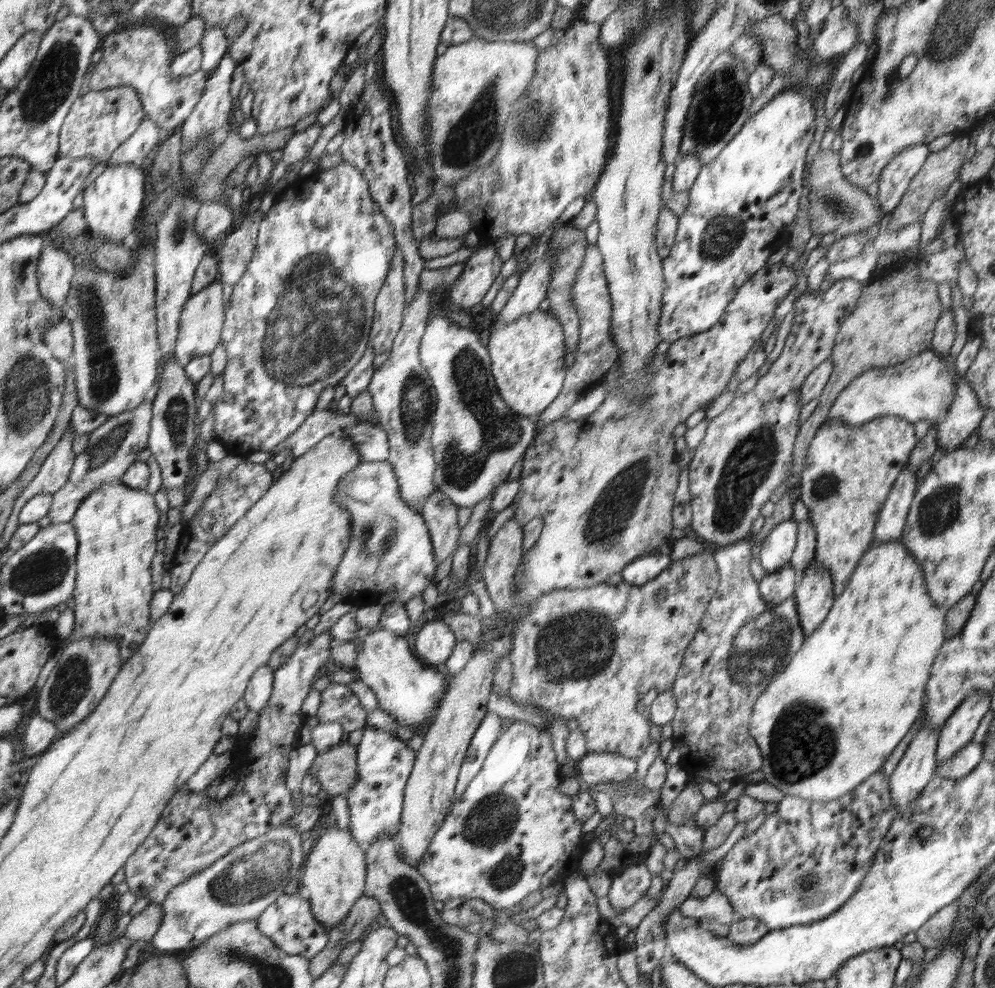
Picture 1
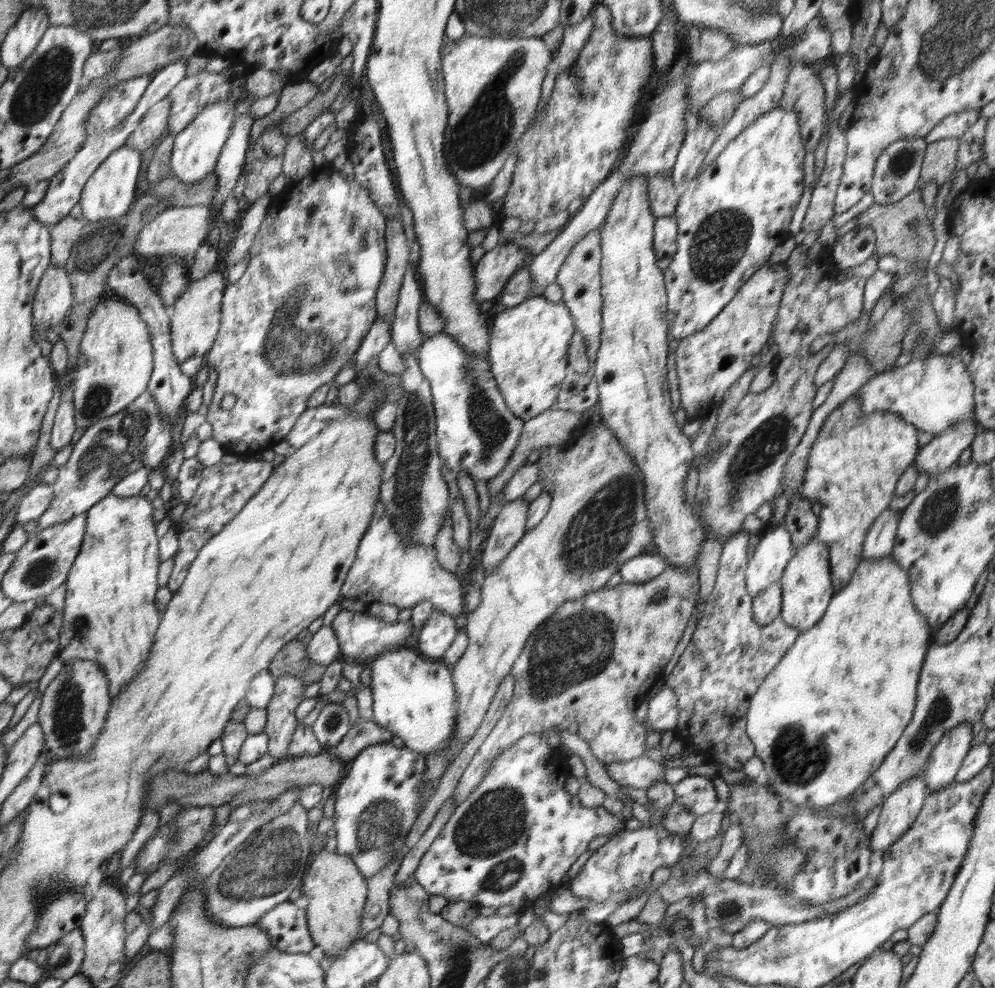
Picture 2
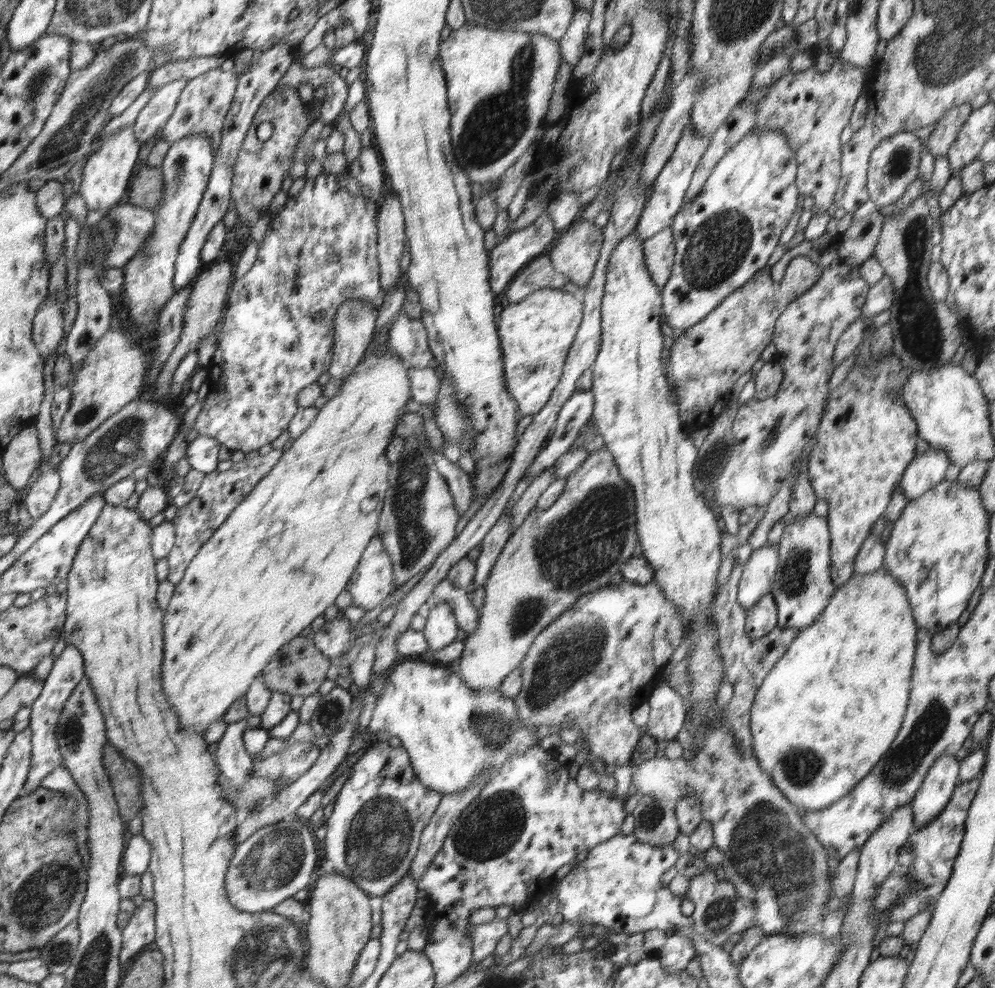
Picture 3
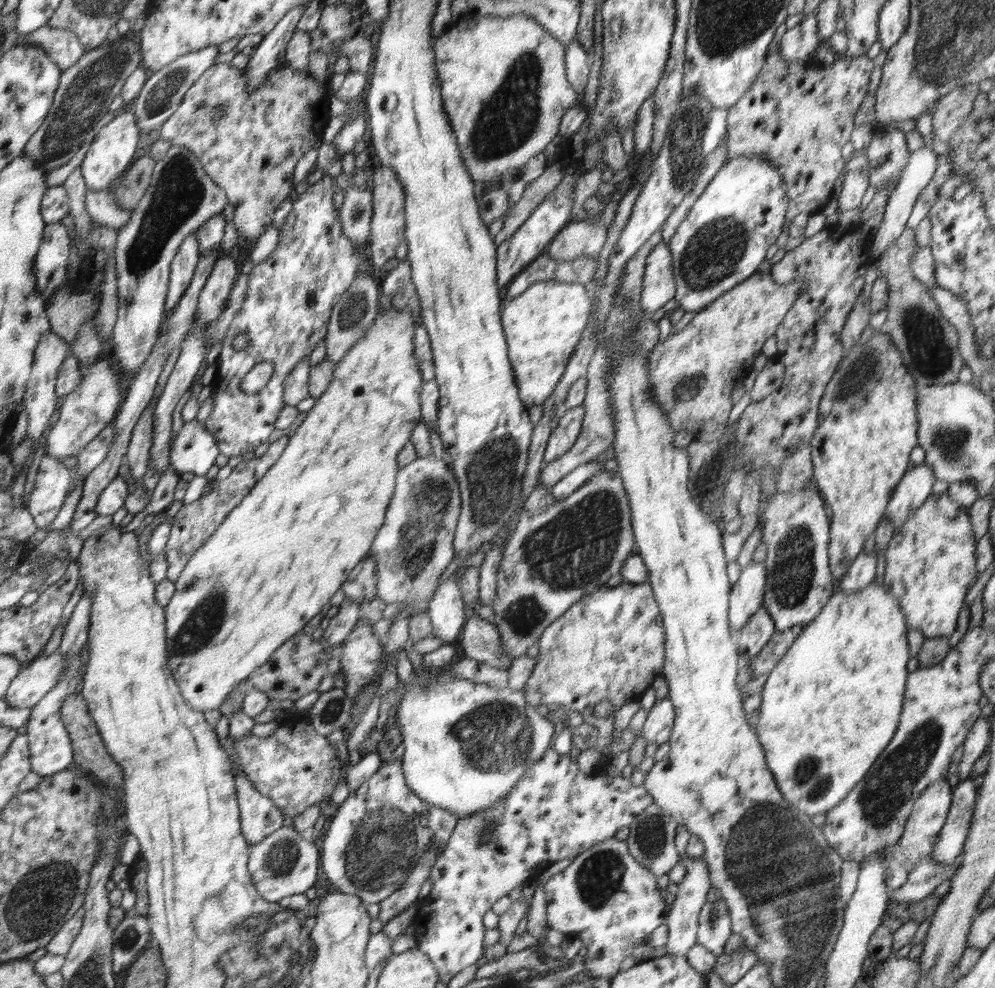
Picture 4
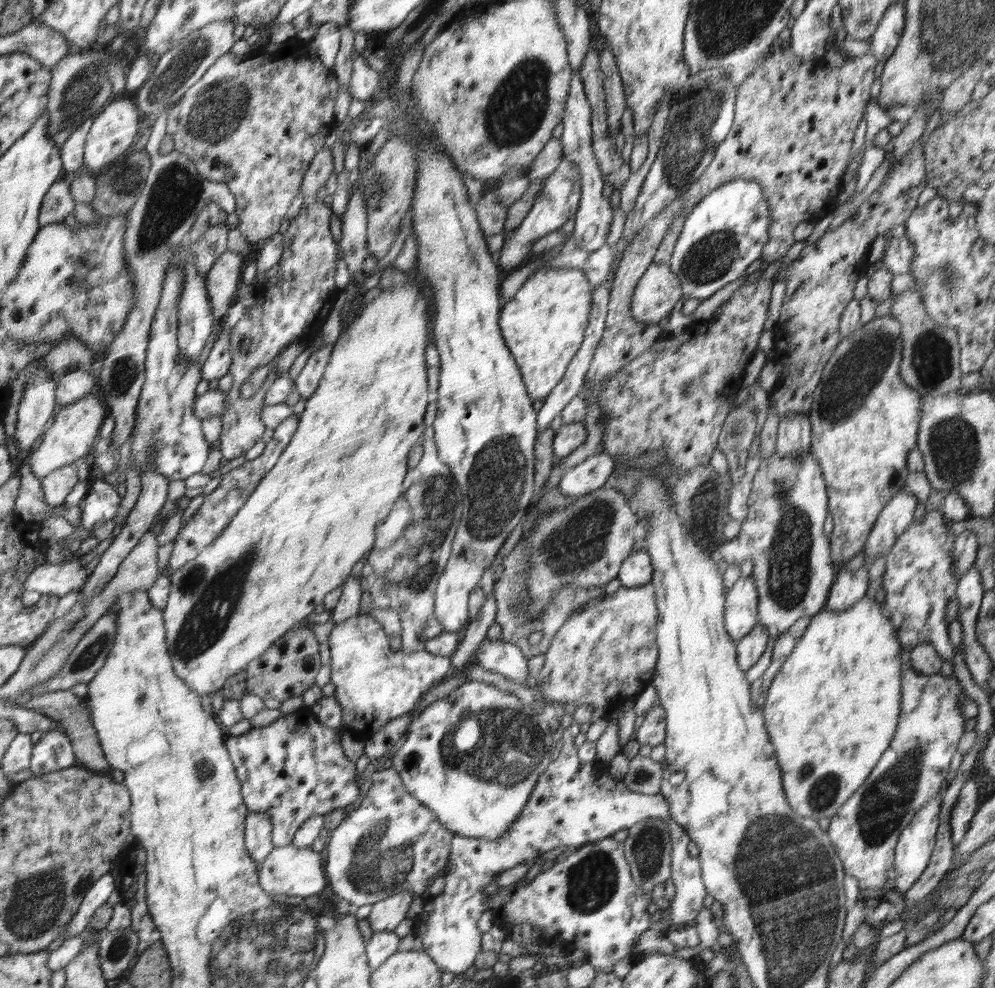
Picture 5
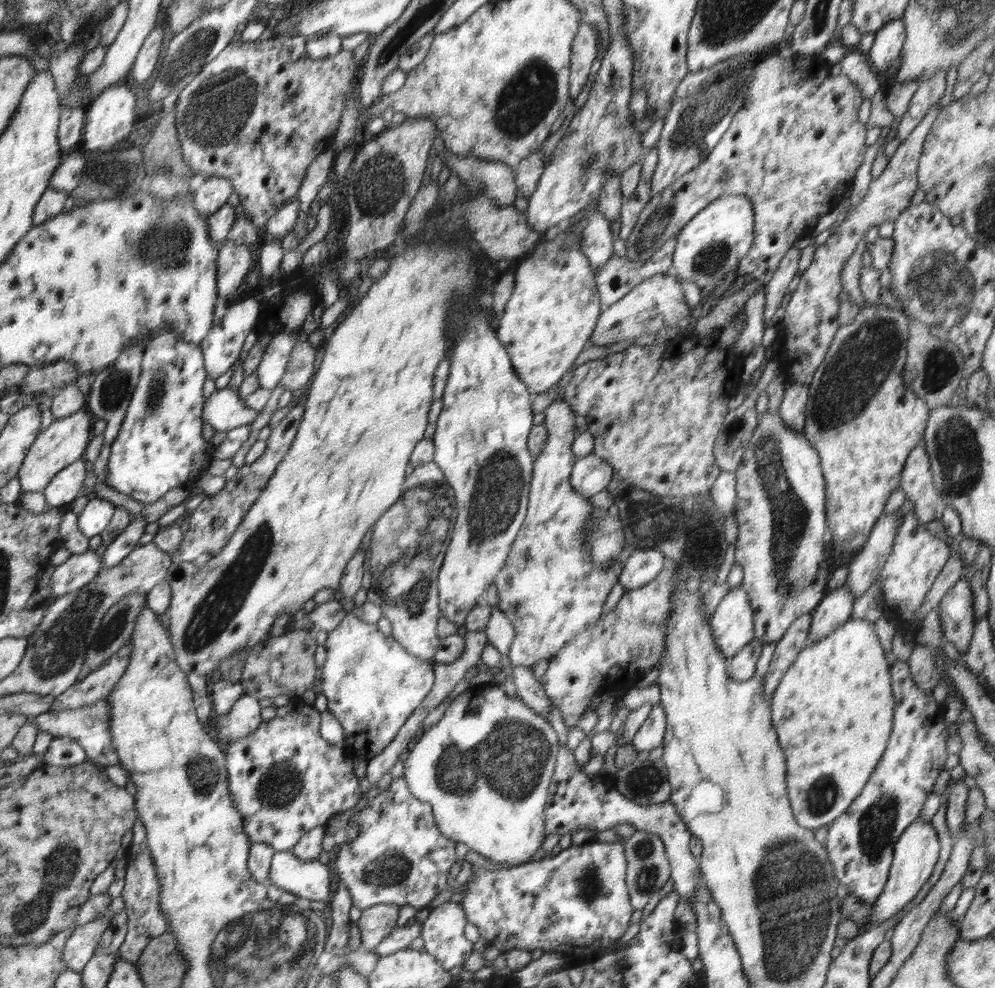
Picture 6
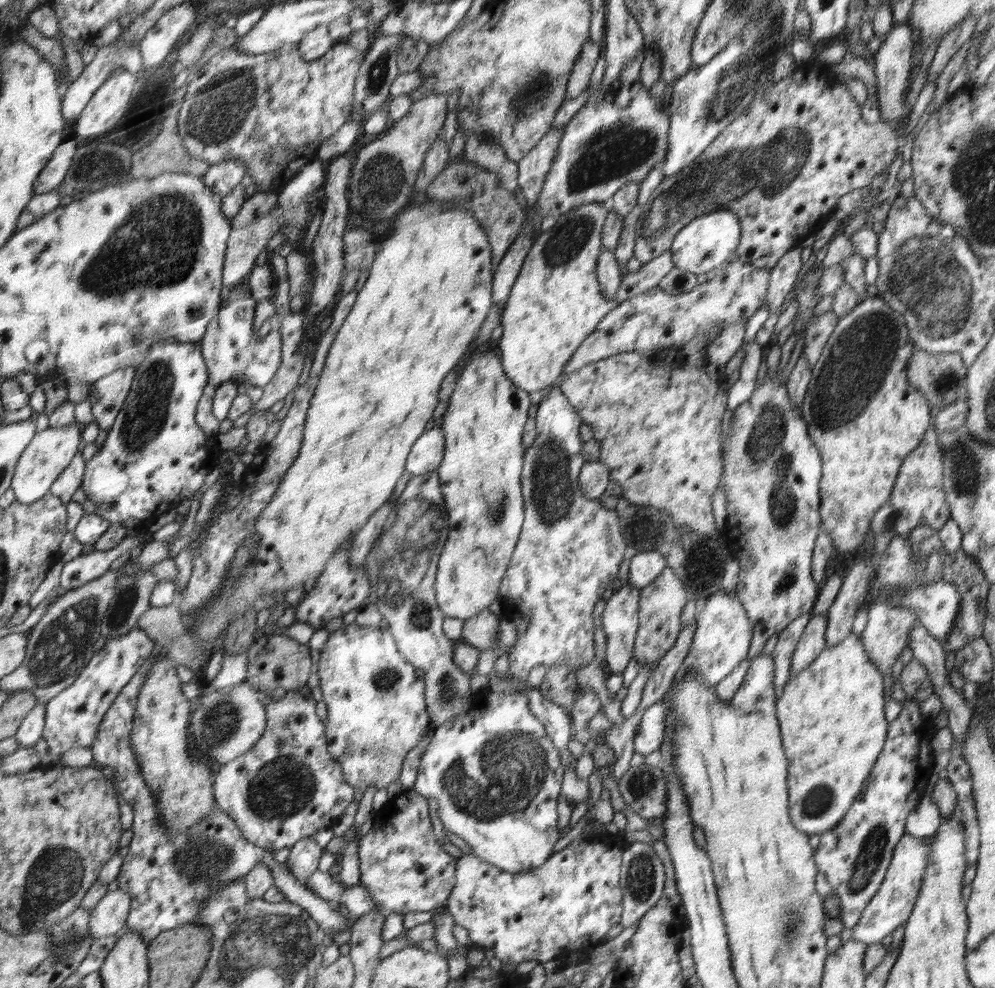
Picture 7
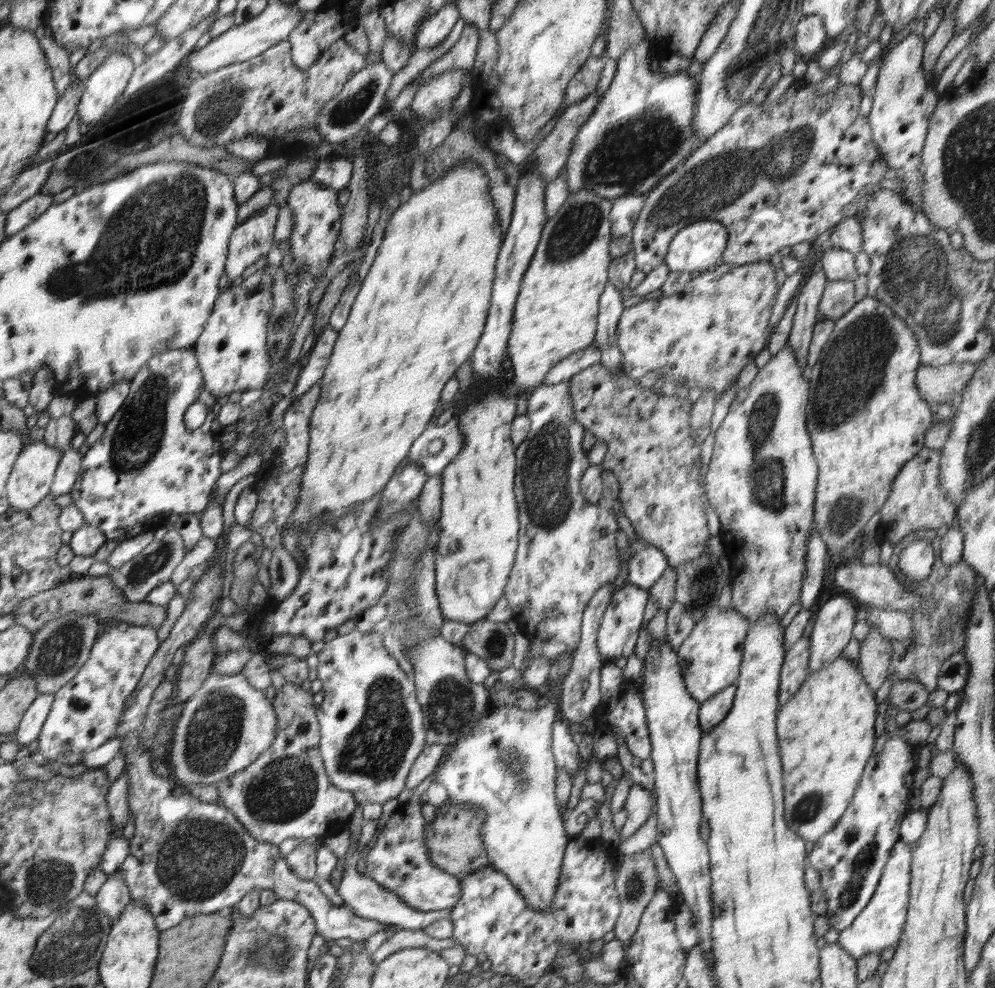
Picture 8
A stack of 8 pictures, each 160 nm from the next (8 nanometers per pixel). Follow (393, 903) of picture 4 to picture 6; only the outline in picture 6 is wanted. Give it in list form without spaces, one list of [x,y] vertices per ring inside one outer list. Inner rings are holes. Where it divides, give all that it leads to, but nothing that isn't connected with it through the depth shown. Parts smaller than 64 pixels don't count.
[[[397,904],[374,905],[361,911],[357,920],[361,934],[361,945],[366,950],[376,949],[396,927],[396,920],[400,912]]]

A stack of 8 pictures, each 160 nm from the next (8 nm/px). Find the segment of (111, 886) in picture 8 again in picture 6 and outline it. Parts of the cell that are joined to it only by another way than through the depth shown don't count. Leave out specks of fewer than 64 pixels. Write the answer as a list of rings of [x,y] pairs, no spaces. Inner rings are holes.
[[[122,897],[114,898],[104,914],[75,929],[63,950],[63,960],[67,962],[68,969],[81,972],[93,956],[100,937],[110,924],[110,919],[123,908],[125,908],[124,899]]]

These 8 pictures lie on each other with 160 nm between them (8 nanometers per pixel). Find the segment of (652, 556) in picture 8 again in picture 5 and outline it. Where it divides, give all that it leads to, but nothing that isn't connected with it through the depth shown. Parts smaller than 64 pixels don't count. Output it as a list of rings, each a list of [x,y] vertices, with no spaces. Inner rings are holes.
[[[646,550],[632,551],[621,564],[617,578],[622,587],[642,586],[651,582],[652,569],[651,558]]]

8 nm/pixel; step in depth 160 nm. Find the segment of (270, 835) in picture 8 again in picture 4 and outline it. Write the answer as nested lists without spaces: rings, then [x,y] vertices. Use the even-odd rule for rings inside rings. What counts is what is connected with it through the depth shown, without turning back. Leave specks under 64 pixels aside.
[[[290,720],[266,738],[244,736],[242,740],[234,740],[234,751],[238,767],[254,789],[268,796],[284,815],[284,828],[293,826],[295,817],[304,810],[322,804],[324,798],[330,799],[340,780],[340,762],[334,748],[328,746],[326,737],[312,730],[310,722]]]

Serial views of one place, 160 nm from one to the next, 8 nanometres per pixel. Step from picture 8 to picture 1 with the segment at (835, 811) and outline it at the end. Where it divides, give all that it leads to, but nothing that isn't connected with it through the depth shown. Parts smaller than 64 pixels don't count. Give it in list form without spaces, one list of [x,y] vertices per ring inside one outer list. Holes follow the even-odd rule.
[[[904,541],[874,542],[858,561],[849,583],[840,596],[835,597],[831,609],[822,624],[808,636],[804,637],[799,651],[788,664],[772,677],[770,684],[758,696],[753,706],[749,724],[752,739],[757,742],[764,762],[762,772],[767,784],[785,793],[806,800],[834,800],[847,794],[864,783],[872,774],[882,771],[883,765],[894,749],[908,734],[912,725],[920,716],[924,704],[925,686],[930,676],[930,669],[940,647],[944,644],[945,618],[947,609],[940,608],[927,595],[925,578],[921,564],[907,551]]]

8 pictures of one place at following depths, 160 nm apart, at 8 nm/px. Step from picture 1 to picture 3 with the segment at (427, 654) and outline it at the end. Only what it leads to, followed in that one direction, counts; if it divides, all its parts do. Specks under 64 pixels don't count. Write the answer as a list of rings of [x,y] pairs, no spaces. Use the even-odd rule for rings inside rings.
[[[438,601],[432,606],[423,630],[429,651],[442,650],[456,640],[459,626],[446,601]]]

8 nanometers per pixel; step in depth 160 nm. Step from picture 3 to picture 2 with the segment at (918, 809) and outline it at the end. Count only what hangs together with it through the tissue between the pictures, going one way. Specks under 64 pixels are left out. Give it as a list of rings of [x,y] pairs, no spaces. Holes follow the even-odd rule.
[[[962,722],[942,736],[928,758],[925,772],[928,794],[936,793],[955,783],[955,776],[971,750],[973,725]]]

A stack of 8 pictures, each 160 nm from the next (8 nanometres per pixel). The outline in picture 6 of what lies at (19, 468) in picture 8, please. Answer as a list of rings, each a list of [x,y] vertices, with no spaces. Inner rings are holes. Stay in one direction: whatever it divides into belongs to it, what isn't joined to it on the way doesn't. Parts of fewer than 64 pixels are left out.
[[[84,407],[70,416],[54,420],[43,433],[39,434],[27,453],[18,472],[21,489],[24,492],[43,491],[60,470],[80,459],[90,442],[88,434],[90,428],[92,428],[92,416],[84,412]]]

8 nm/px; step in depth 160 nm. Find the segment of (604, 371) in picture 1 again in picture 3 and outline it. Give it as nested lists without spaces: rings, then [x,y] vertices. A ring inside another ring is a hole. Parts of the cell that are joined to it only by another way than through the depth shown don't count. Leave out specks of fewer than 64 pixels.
[[[578,221],[560,233],[555,242],[556,246],[548,249],[552,252],[547,253],[551,266],[556,272],[564,274],[570,282],[581,287],[588,286],[588,282],[596,270],[596,261],[600,260],[600,250],[604,243],[603,230],[594,222]]]

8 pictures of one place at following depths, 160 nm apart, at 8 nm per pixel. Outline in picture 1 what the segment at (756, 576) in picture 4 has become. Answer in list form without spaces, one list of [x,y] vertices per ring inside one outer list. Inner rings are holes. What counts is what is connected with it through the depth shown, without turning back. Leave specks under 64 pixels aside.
[[[780,522],[755,551],[766,574],[776,572],[788,564],[797,541],[798,522]]]

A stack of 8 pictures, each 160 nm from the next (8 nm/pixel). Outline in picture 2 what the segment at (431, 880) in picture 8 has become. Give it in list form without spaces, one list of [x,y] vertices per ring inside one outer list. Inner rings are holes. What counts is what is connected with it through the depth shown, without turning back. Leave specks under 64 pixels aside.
[[[382,741],[364,748],[350,762],[340,781],[334,812],[336,853],[350,855],[359,870],[372,878],[400,856],[419,815],[418,787],[425,774],[426,760],[418,752],[396,741]]]

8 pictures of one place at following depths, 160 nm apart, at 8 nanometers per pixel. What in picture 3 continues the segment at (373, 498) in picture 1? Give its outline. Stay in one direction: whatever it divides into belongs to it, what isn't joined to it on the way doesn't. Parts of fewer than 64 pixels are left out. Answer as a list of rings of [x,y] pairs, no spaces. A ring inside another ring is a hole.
[[[372,538],[346,584],[346,592],[352,595],[351,604],[368,611],[393,594],[398,588],[394,586],[392,565],[382,539]],[[444,578],[436,585],[430,599],[433,604],[438,601],[446,601],[456,617],[459,628],[462,628],[467,636],[470,636],[477,629],[479,621],[479,612],[471,603],[469,591]]]

